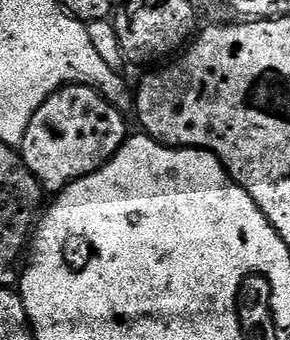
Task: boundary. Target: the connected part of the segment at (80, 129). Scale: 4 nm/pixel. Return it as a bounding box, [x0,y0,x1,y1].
[18,86,130,191]

